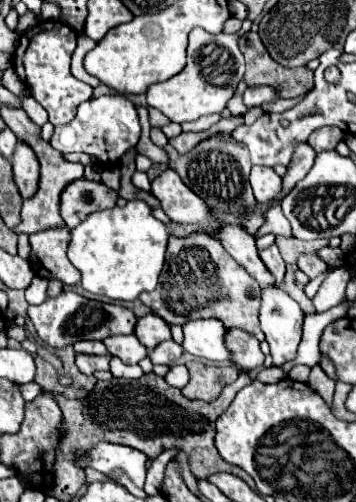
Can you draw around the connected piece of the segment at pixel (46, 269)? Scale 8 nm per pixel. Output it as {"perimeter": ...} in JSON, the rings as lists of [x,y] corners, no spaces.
{"perimeter":[[[46,229],[30,235],[30,265],[34,273],[42,279],[50,277],[74,285],[80,281],[80,273],[72,263],[68,263],[66,249],[70,243],[70,231],[64,229]]]}

